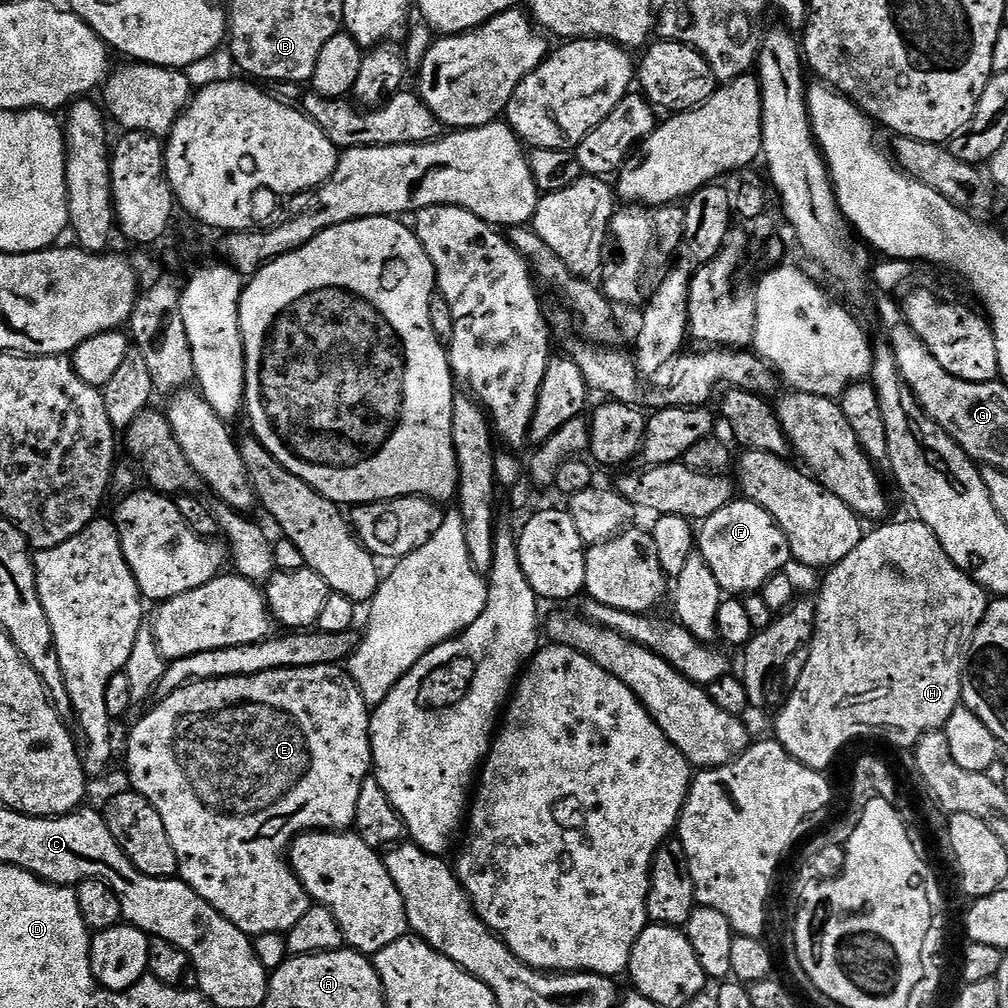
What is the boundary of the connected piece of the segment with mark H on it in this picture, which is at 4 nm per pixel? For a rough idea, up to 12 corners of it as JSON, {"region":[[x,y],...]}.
{"region":[[919,518],[833,568],[775,739],[828,770],[961,707],[989,593]]}

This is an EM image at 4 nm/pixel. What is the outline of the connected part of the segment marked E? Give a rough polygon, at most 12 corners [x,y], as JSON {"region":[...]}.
{"region":[[340,664],[203,680],[128,780],[238,930],[314,903],[286,859],[372,768]]}

